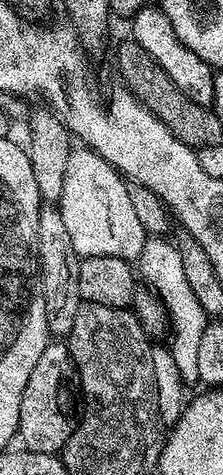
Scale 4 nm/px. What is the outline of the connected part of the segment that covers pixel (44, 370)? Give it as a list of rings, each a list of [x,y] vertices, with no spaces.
[[[63,342],[47,343],[37,366],[33,366],[33,374],[29,374],[25,394],[21,394],[17,436],[20,441],[23,439],[21,444],[24,449],[53,455],[62,453],[64,446],[67,445],[67,439],[73,431],[73,420],[67,417],[67,408],[63,405],[63,383],[72,372],[70,347]]]

